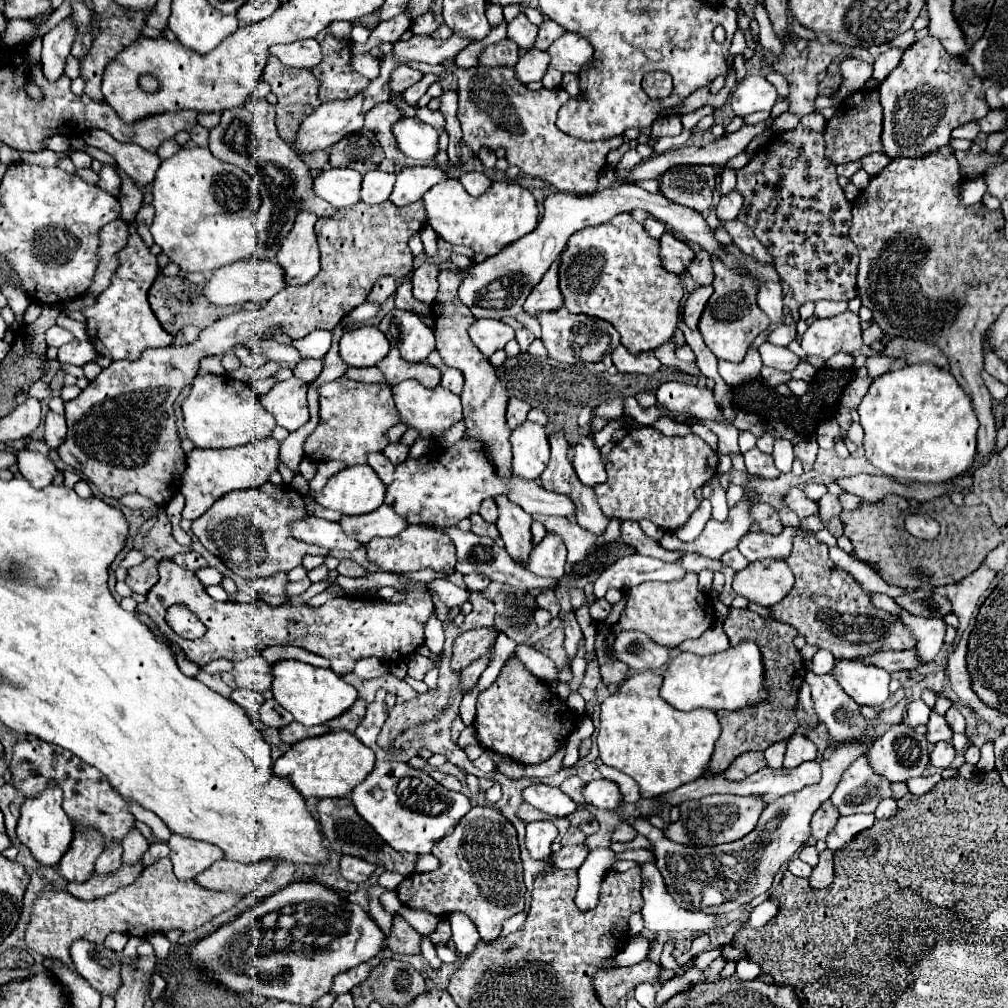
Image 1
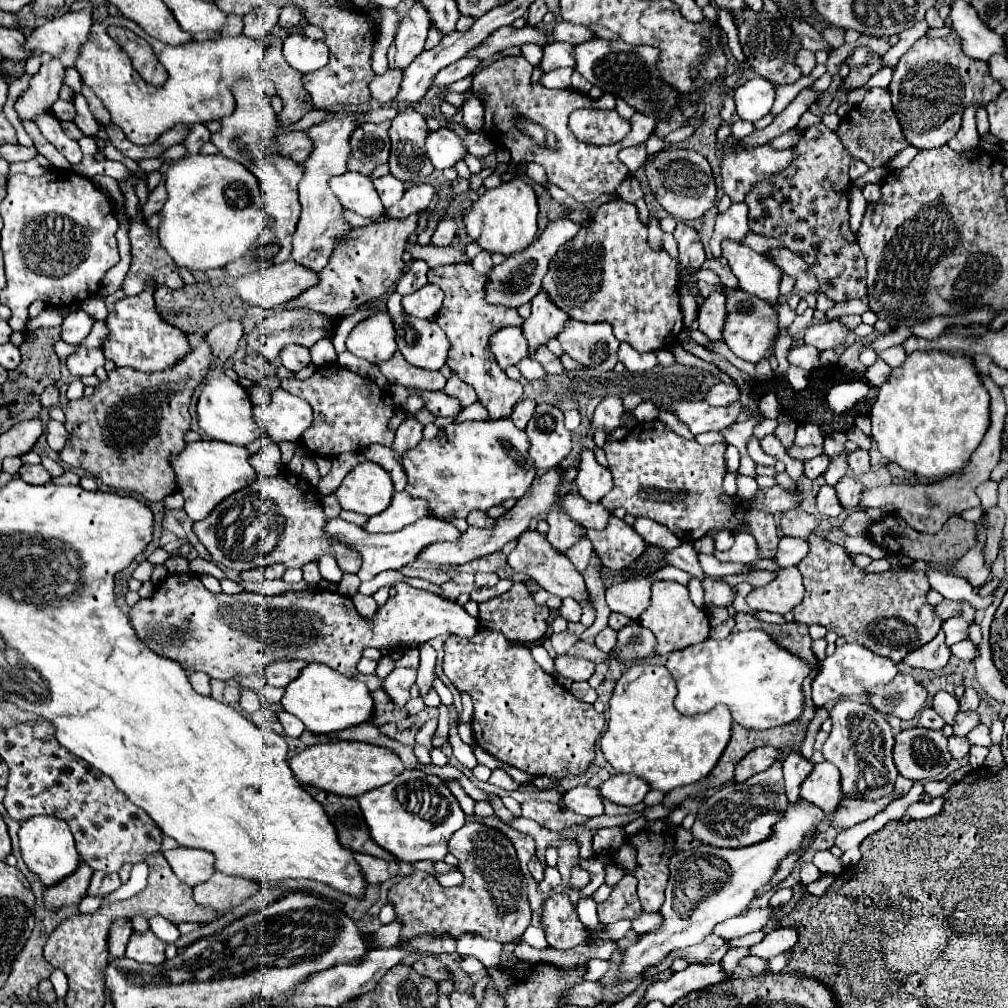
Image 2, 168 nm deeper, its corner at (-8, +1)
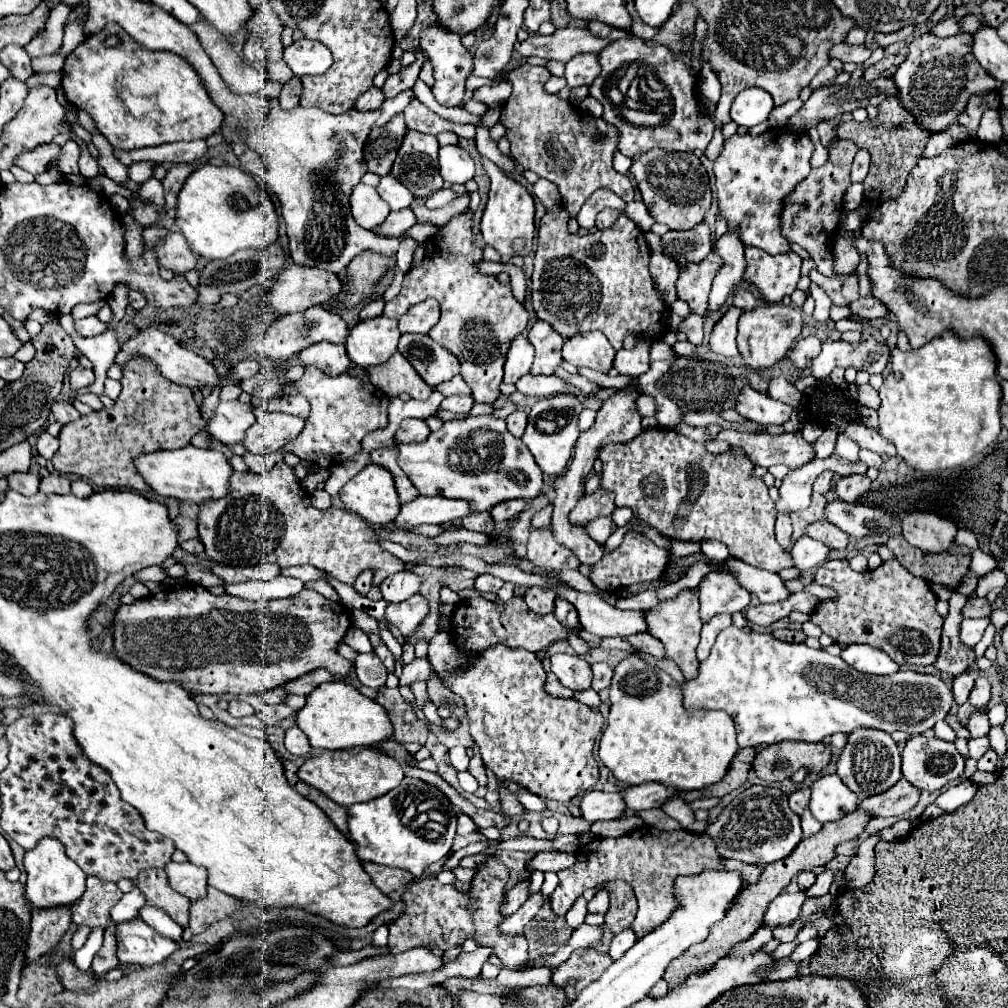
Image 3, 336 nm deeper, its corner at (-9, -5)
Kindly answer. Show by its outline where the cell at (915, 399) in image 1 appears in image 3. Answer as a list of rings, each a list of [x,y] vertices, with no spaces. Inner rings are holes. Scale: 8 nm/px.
[[[946,330],[918,350],[892,352],[892,368],[880,388],[880,432],[892,440],[908,466],[924,472],[968,462],[992,444],[1002,430],[1002,386],[996,380],[996,354],[980,336],[960,338]]]

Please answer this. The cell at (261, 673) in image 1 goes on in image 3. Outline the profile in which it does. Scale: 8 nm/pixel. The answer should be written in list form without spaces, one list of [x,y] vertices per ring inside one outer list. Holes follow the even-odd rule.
[[[312,670],[304,676],[300,676],[300,680],[292,680],[292,684],[284,684],[284,688],[290,692],[290,694],[302,694],[302,696],[308,696],[316,686],[324,684],[324,682],[332,682],[334,676],[326,670]]]

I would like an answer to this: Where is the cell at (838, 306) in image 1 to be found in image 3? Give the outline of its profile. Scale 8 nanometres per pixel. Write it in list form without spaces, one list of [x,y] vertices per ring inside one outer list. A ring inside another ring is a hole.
[[[868,296],[868,298],[860,298],[856,302],[850,304],[850,310],[854,316],[862,316],[862,318],[868,318],[868,320],[874,320],[874,318],[888,318],[890,312],[888,308],[876,300],[874,296]]]

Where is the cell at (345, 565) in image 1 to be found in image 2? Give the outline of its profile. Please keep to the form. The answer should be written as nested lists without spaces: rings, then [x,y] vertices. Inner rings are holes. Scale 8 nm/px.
[[[343,574],[343,580],[339,582],[337,592],[347,594],[347,596],[355,596],[355,590],[359,588],[359,584],[361,584],[361,580],[357,574]]]

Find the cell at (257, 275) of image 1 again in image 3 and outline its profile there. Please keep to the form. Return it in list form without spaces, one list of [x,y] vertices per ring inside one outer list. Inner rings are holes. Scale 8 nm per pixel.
[[[288,264],[284,272],[278,276],[276,284],[266,296],[266,302],[272,310],[280,314],[292,314],[292,312],[304,312],[306,308],[312,306],[322,306],[328,304],[332,298],[336,298],[342,292],[342,280],[338,274],[330,270],[320,270],[320,268],[308,268],[308,266],[298,266],[298,264]]]

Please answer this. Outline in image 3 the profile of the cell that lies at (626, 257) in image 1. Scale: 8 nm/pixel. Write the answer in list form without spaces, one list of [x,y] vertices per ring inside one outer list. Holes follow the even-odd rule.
[[[554,208],[548,210],[540,220],[532,274],[532,306],[538,320],[548,322],[562,338],[600,330],[606,334],[614,350],[620,350],[622,340],[630,334],[636,338],[656,338],[666,334],[670,308],[660,300],[660,294],[656,292],[654,280],[648,272],[648,260],[652,252],[638,224],[634,224],[623,212],[608,230],[596,230],[588,232],[586,236],[578,236],[568,232],[566,219],[570,219],[570,215],[564,208]]]

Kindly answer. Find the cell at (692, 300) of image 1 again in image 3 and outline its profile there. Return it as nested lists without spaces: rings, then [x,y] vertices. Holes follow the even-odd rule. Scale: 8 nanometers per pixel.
[[[730,308],[722,318],[720,322],[716,324],[712,336],[710,336],[710,346],[716,354],[722,354],[722,356],[738,356],[738,348],[736,348],[736,324],[738,324],[738,318],[740,318],[742,310],[740,308]]]

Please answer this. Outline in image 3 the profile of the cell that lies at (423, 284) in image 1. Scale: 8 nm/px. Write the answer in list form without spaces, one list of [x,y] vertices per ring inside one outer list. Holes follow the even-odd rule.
[[[424,300],[412,306],[400,320],[398,328],[402,334],[428,334],[440,318],[440,306],[436,300]]]

